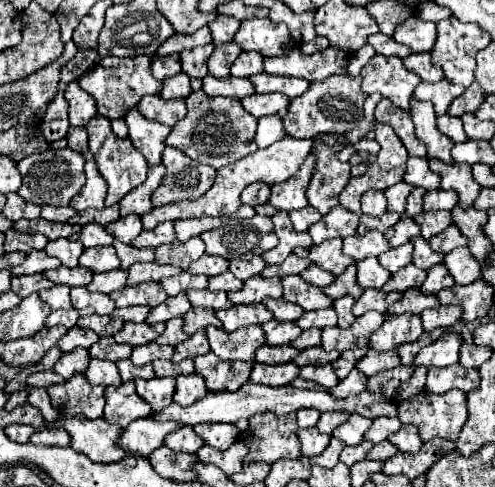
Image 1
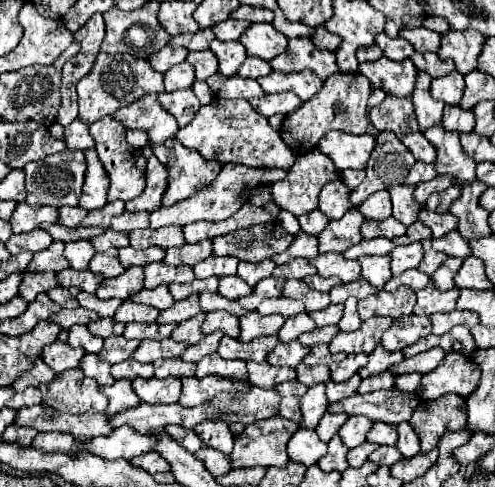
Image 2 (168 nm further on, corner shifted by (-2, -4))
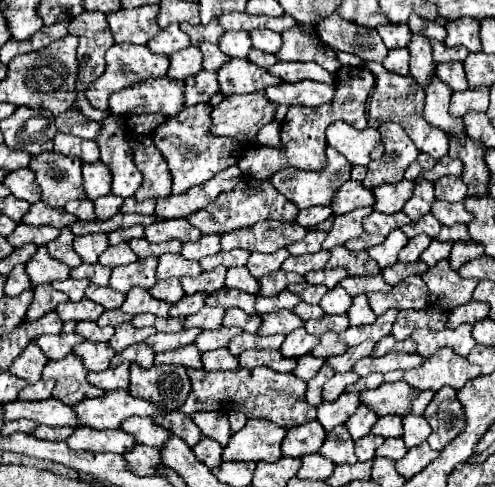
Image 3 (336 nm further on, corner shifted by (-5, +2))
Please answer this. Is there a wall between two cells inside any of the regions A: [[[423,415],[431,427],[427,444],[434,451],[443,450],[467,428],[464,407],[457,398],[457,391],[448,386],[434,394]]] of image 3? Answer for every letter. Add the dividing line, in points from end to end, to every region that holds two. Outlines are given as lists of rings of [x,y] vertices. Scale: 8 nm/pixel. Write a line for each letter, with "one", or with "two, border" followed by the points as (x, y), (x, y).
A: one

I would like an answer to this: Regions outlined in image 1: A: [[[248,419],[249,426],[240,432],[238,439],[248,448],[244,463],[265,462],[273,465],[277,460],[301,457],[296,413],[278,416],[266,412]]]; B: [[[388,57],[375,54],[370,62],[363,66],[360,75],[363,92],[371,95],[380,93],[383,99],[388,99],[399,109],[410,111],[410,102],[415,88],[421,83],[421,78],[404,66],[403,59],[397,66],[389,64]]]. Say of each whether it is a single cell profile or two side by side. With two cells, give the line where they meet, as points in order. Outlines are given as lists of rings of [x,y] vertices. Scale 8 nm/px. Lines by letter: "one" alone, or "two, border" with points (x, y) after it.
A: one
B: one

